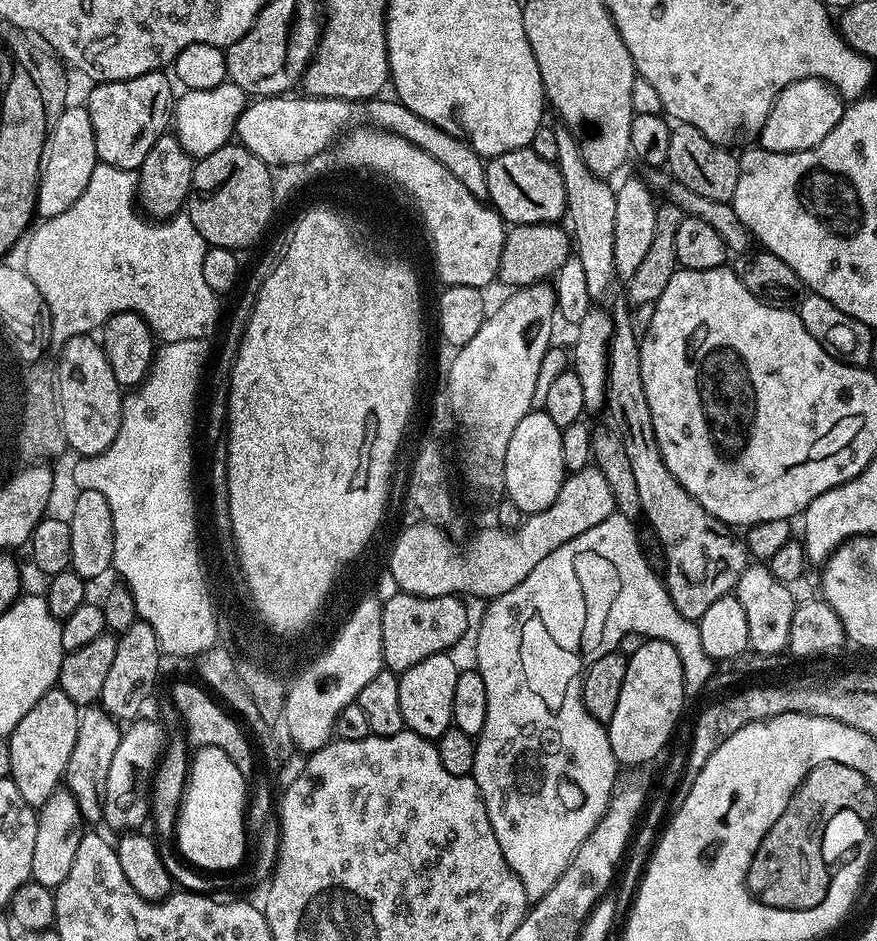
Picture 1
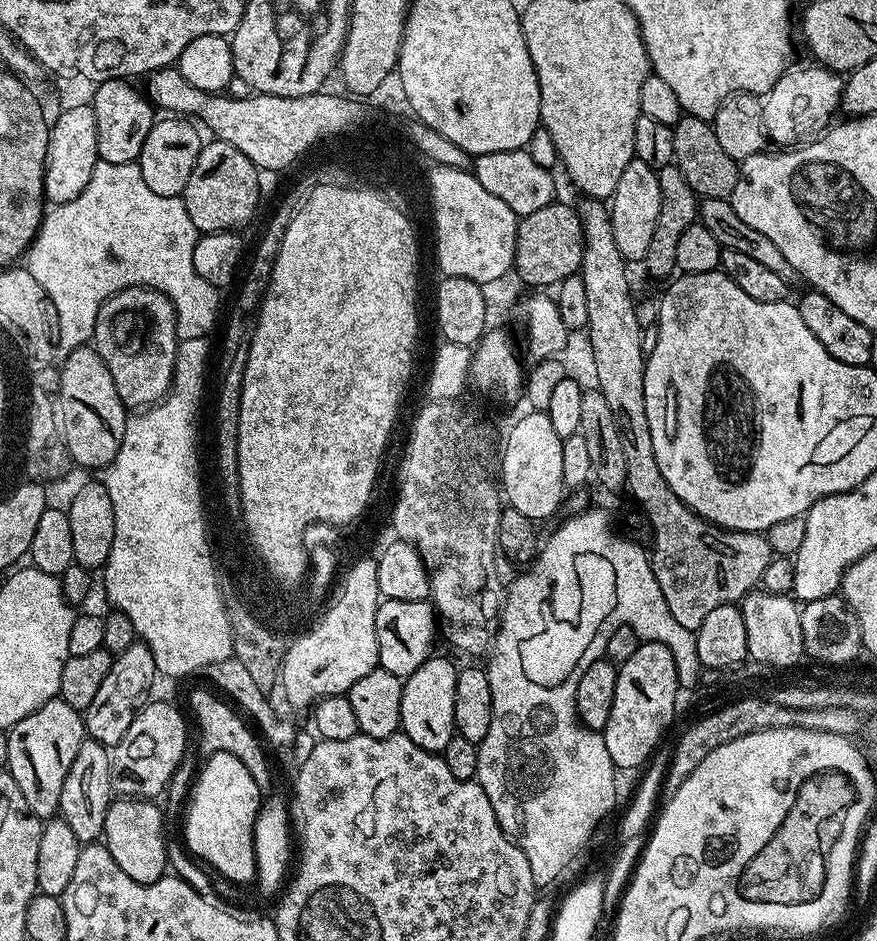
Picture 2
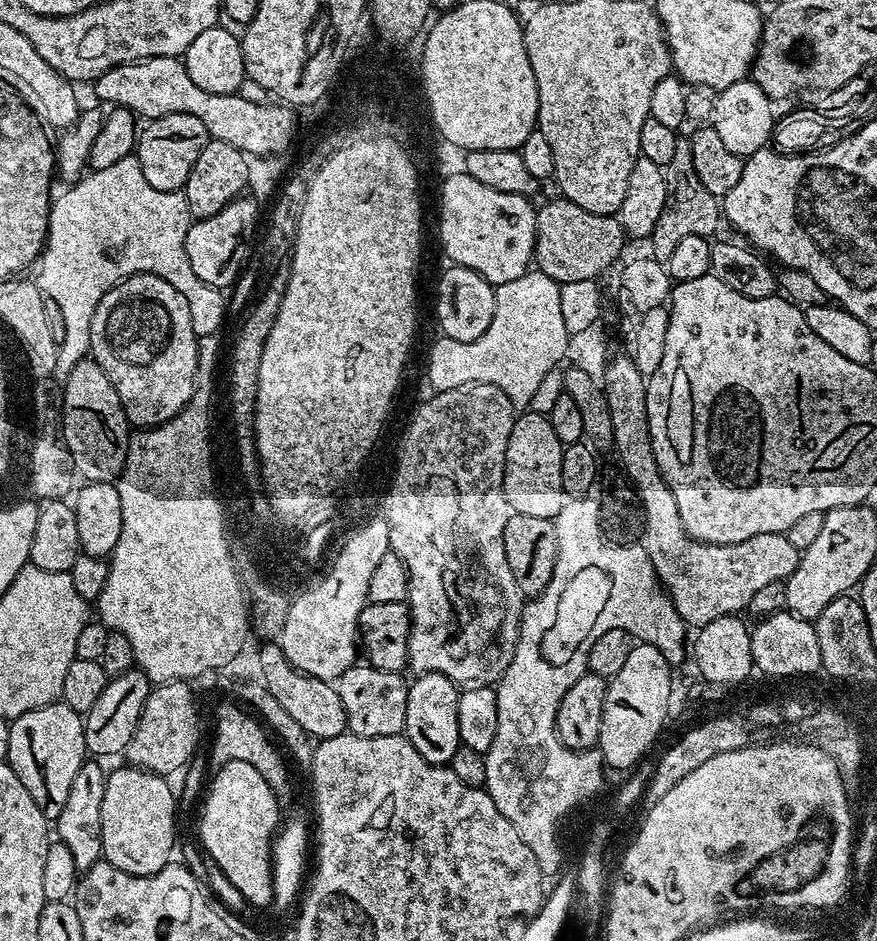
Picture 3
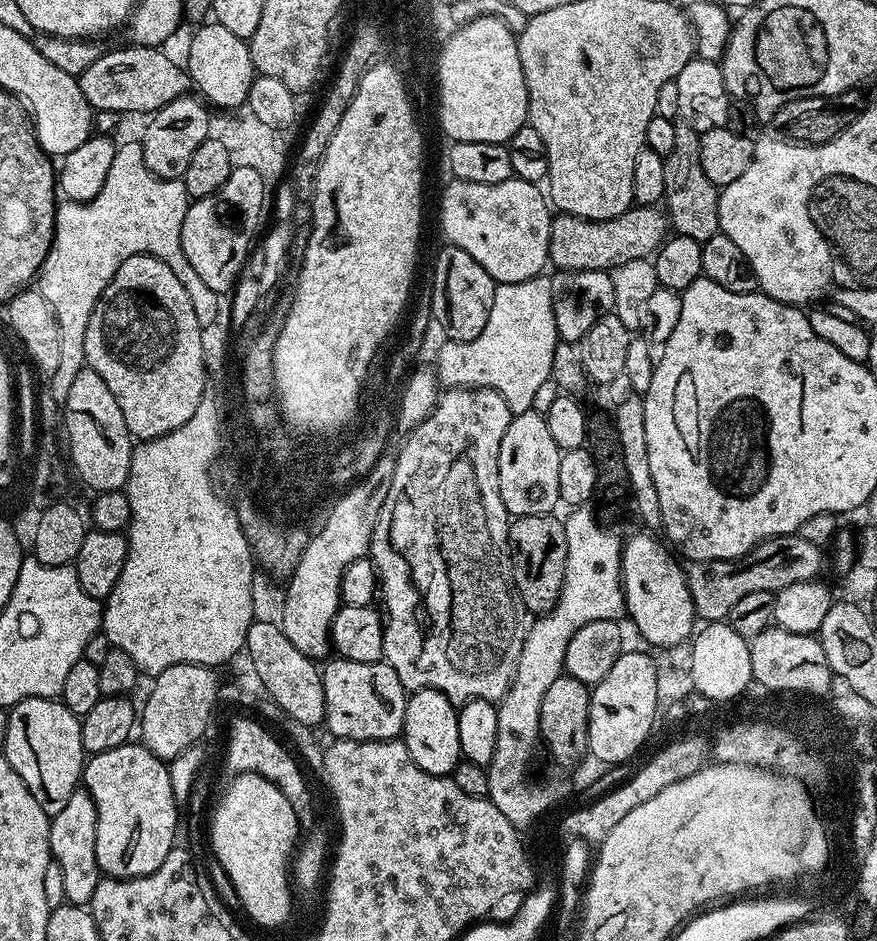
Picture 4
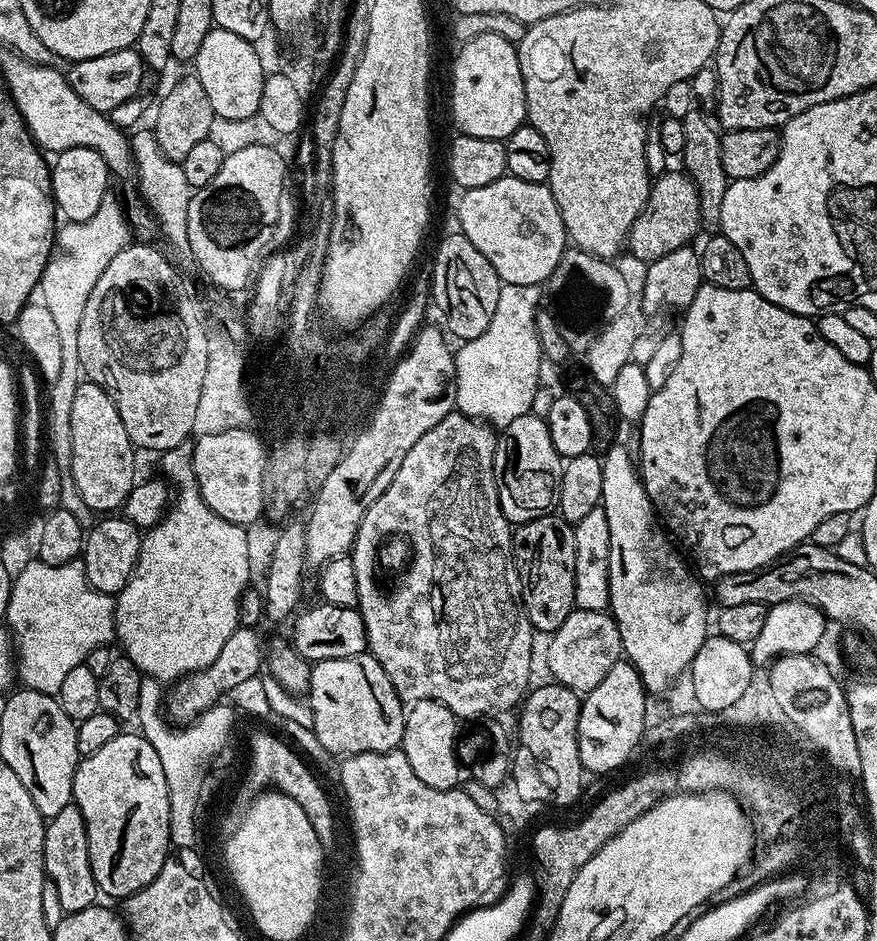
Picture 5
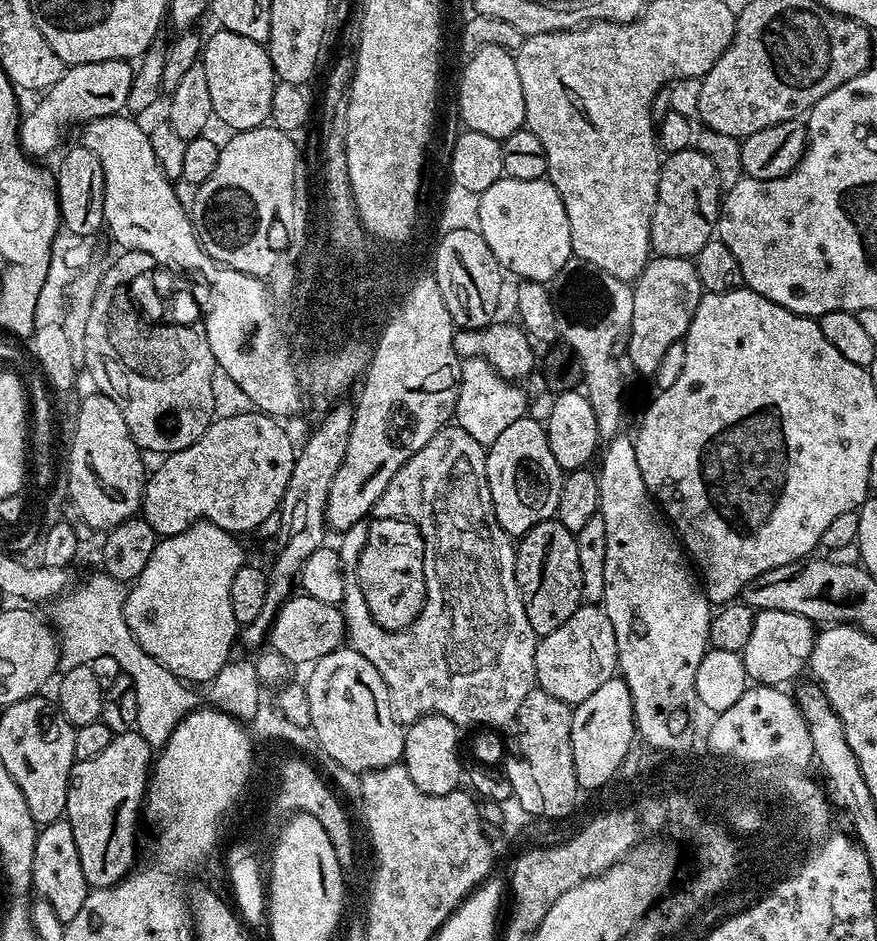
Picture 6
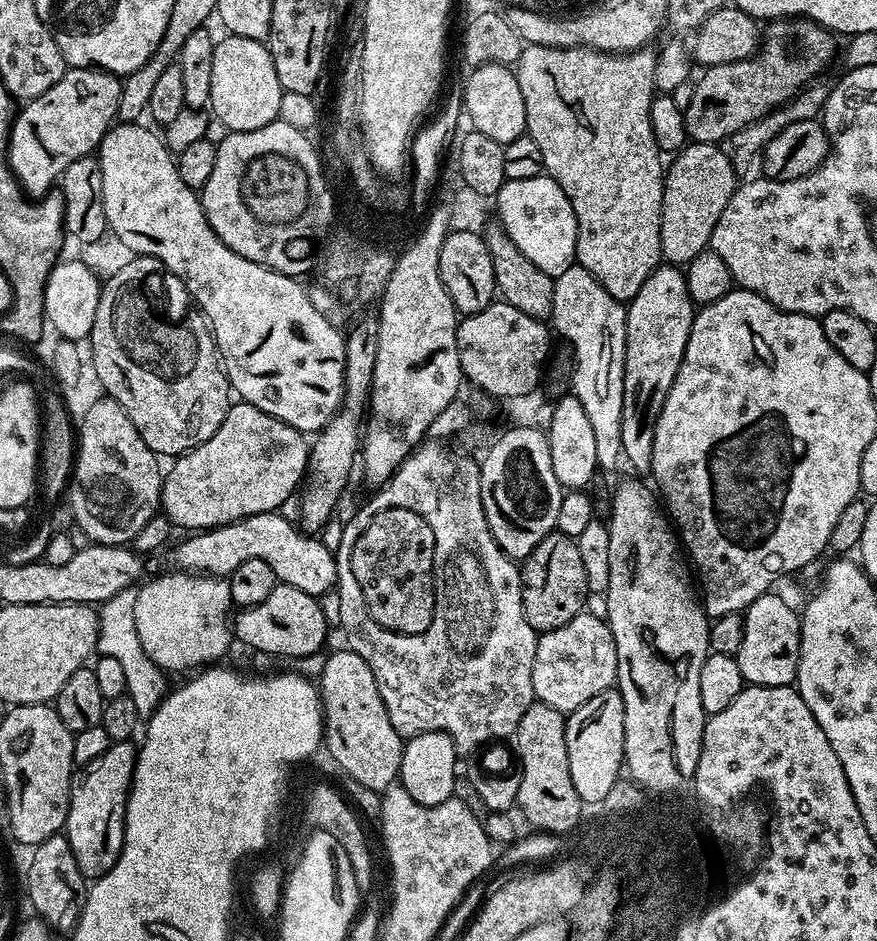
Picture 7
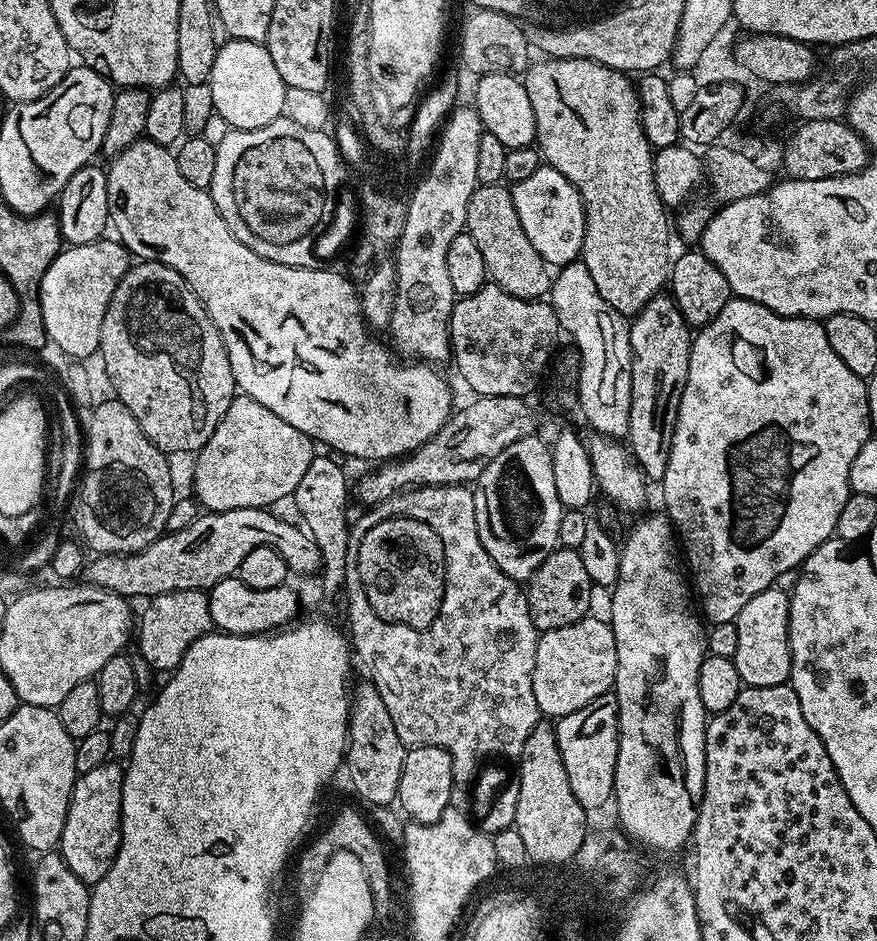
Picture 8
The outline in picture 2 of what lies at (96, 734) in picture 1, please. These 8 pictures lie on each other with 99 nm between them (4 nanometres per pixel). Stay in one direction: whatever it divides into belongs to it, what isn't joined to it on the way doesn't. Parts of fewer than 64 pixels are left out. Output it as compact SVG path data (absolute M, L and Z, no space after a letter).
M85 738L82 746L78 746L78 754L74 754L70 774L66 774L66 782L62 786L59 815L82 842L96 842L103 837L108 807L114 803L110 782L111 761L109 749L105 745L99 744L97 740Z

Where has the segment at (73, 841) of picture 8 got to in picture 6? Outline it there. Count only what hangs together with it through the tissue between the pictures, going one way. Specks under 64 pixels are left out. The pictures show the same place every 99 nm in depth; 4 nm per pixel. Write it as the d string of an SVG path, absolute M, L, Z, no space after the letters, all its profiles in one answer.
M139 731L121 732L113 735L110 746L102 750L102 754L95 758L86 758L85 760L76 760L72 765L72 772L68 775L68 797L64 807L66 818L70 822L70 830L74 830L74 843L78 845L78 862L82 862L82 874L86 874L86 882L92 888L109 888L123 880L125 876L133 871L132 863L136 860L136 827L142 824L142 809L144 807L144 798L148 794L148 777L150 769L154 763L154 749L141 738Z

